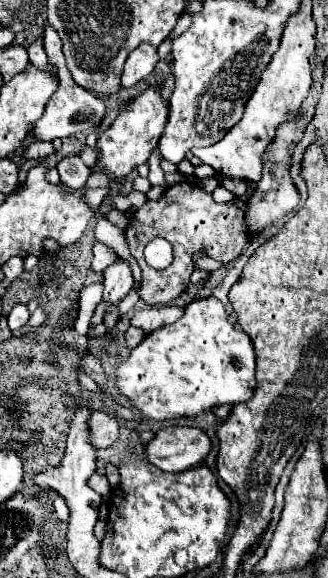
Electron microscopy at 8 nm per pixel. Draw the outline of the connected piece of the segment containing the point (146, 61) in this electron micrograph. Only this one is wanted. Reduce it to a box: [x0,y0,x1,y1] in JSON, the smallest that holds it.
[122,43,160,87]

